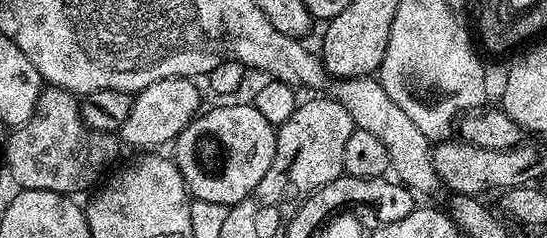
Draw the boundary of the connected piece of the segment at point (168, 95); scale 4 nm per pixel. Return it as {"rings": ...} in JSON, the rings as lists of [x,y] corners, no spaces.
{"rings":[[[164,78],[137,92],[133,96],[130,113],[118,132],[123,142],[144,147],[142,149],[146,151],[171,144],[201,110],[200,91],[195,83],[195,80],[186,78]]]}

